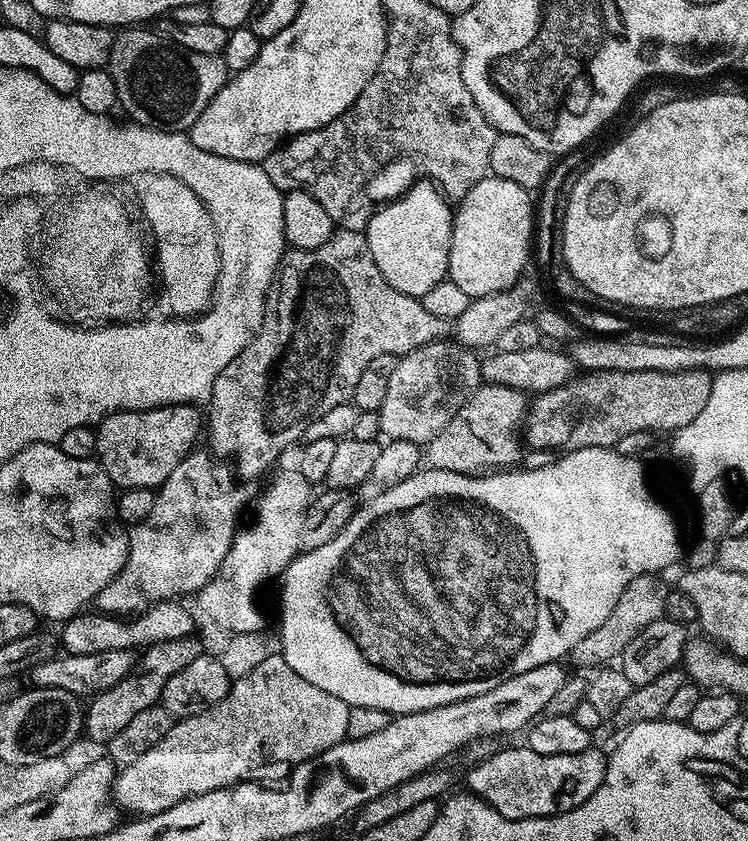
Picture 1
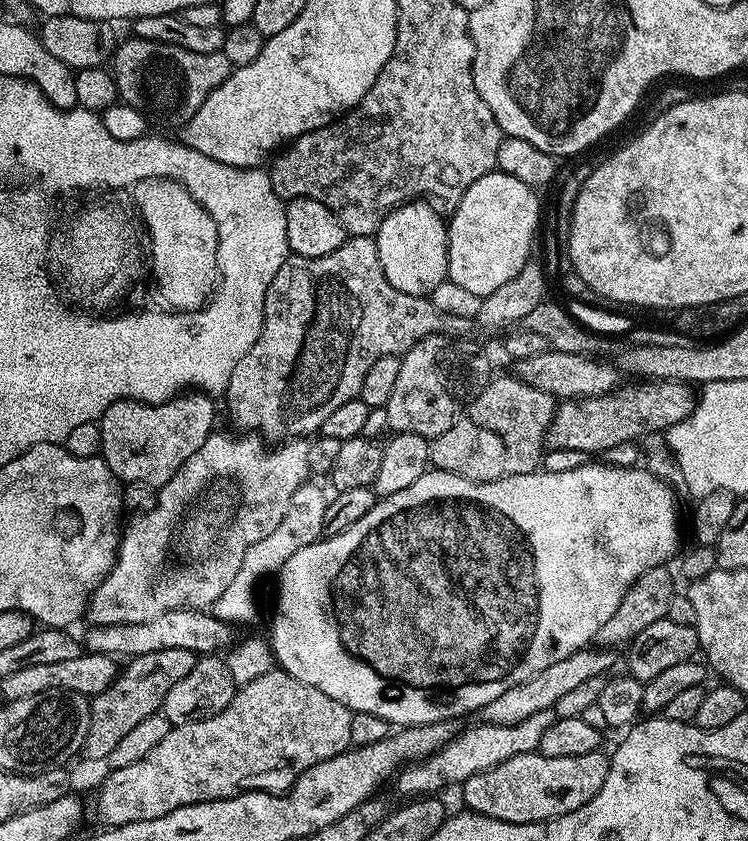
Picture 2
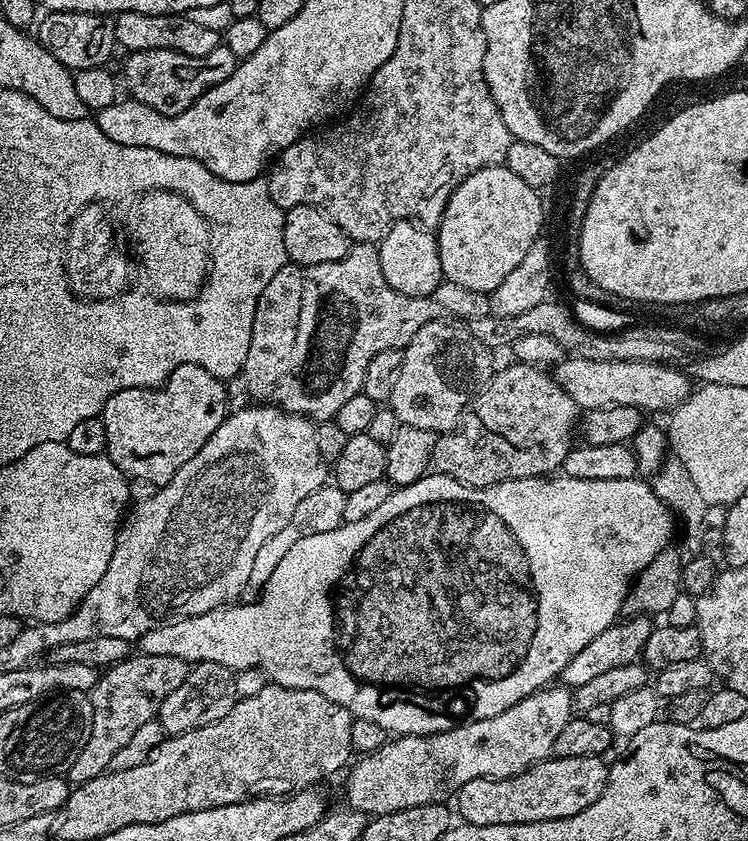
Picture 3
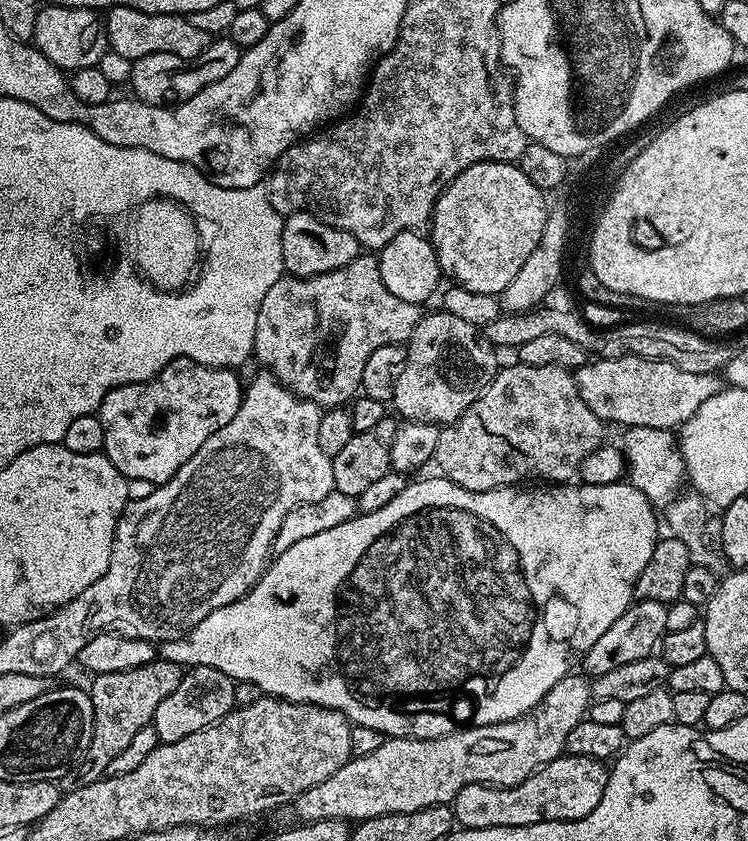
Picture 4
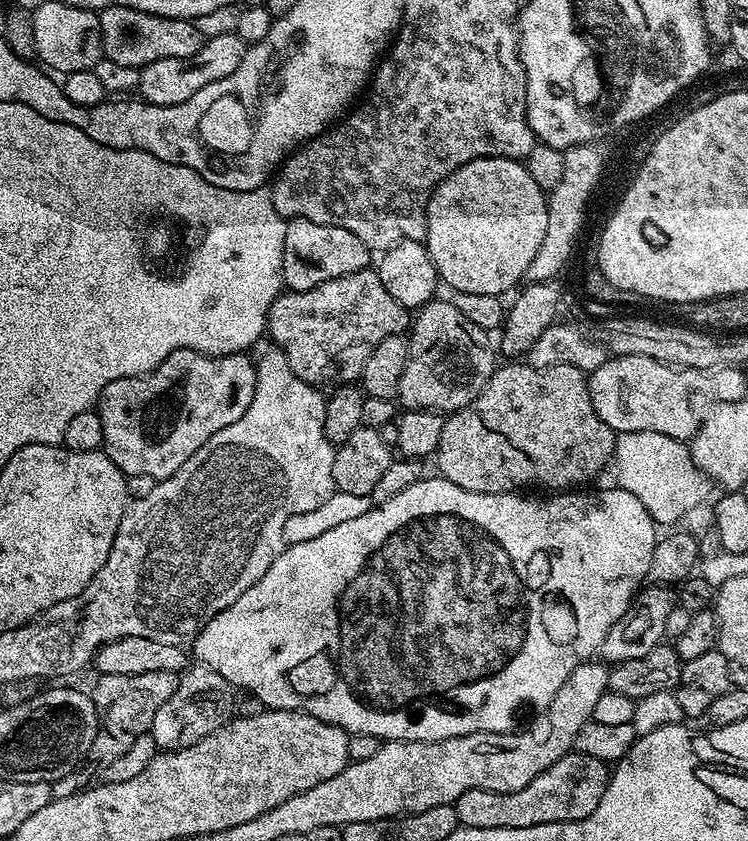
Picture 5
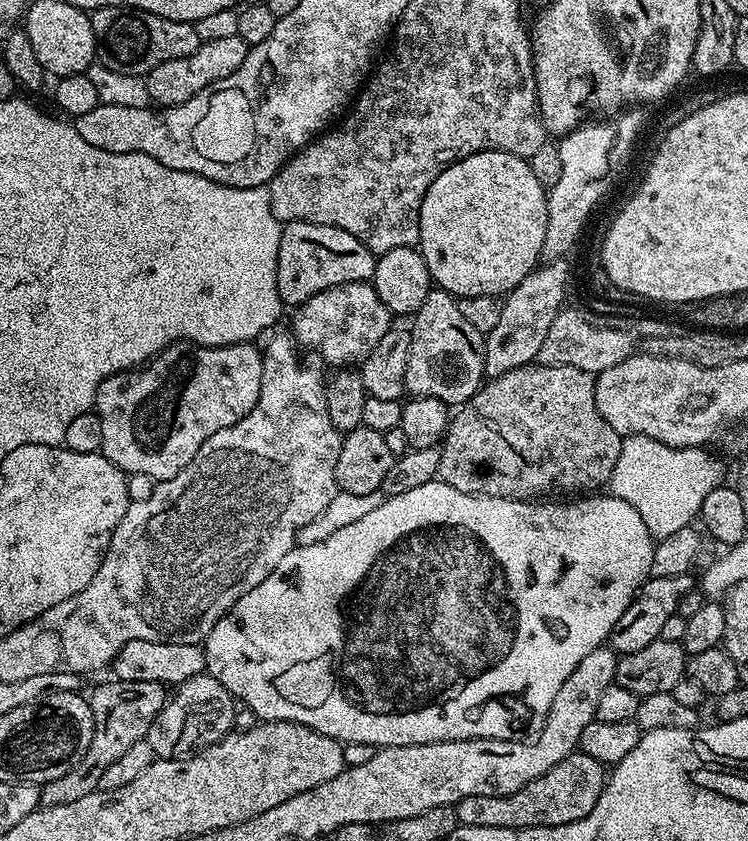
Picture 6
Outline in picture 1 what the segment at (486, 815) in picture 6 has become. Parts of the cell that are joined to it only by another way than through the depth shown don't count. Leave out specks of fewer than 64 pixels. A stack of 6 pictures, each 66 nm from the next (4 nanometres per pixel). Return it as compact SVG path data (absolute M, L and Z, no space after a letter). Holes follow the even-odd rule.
M526 746L520 748L504 748L493 756L488 756L477 768L468 772L467 791L474 796L485 800L502 818L511 820L529 820L539 816L557 816L563 812L574 810L598 790L598 786L604 784L604 772L608 768L605 753L600 753L596 746L589 746L584 752L578 754L562 754L561 756L547 756L546 754L534 754Z

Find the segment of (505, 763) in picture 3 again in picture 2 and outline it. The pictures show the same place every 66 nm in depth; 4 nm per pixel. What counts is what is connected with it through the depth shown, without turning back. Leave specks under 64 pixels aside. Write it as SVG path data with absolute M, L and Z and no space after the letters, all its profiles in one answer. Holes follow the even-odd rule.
M551 711L536 712L517 724L490 724L480 722L477 728L468 728L464 733L453 735L452 739L431 756L413 762L395 777L394 785L404 798L414 798L423 794L432 794L442 784L463 785L474 774L485 772L488 768L506 762L506 758L514 758L518 754L535 752L539 749L542 734L546 734L546 726L550 726L554 716Z

